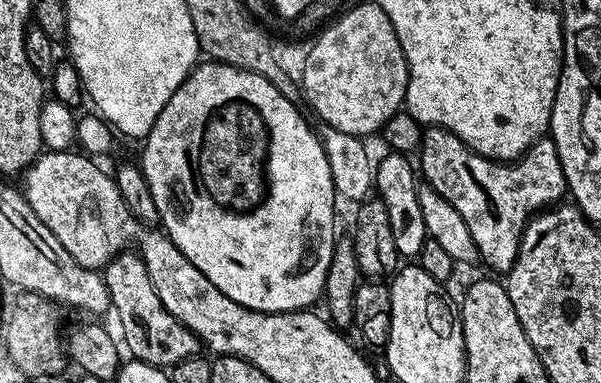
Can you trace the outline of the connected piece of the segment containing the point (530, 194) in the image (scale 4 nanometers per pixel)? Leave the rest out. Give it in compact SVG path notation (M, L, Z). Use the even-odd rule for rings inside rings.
M429 126L423 131L417 166L422 181L431 186L437 196L445 196L445 200L457 208L461 220L469 224L480 259L500 272L513 268L527 222L540 211L562 203L568 193L557 144L549 136L538 138L520 158L505 163L473 152L445 128Z

